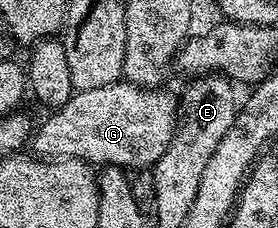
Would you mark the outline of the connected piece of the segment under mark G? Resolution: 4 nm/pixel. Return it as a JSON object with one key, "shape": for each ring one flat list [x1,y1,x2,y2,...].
{"shape":[[121,81,118,83,111,83,110,85,102,86,101,89,90,89,73,92,73,95,62,107,57,107,51,112,52,115,48,120,45,121,41,127,37,126,35,128,34,134,30,139,30,151,33,156,39,157,41,159,47,159,49,161,54,159,81,159,84,162,88,162,93,165,105,165,105,166,116,166,123,167,125,169,139,169,139,168,149,168,155,166,155,163,169,147,169,141,173,137,173,133,176,131,176,124,178,122,178,101,174,95,170,95,168,92,164,91,163,88,145,88,136,87,134,84]]}

